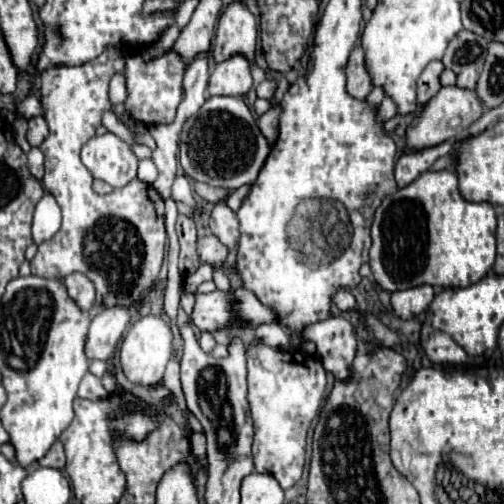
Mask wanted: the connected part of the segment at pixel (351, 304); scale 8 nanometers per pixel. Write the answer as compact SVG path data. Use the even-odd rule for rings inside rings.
M339 290L339 292L333 296L333 304L335 304L341 312L345 312L345 310L355 308L355 298L353 298L353 294L351 294L349 290Z

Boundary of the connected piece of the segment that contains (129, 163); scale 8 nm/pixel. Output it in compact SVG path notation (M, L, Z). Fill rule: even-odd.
M115 134L93 136L81 150L81 160L85 168L113 188L127 186L137 178L139 158L133 154L133 148Z

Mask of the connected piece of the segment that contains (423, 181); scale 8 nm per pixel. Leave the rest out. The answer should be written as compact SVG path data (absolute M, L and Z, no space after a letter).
M427 170L409 186L399 188L395 194L383 198L375 210L371 226L373 246L369 252L369 264L375 282L387 290L407 290L421 284L463 288L479 282L495 264L495 224L497 216L489 202L469 202L459 192L459 178L453 170Z

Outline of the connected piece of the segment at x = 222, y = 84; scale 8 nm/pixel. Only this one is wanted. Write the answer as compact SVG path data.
M233 56L215 66L209 78L211 96L245 96L253 86L249 64L243 56Z

